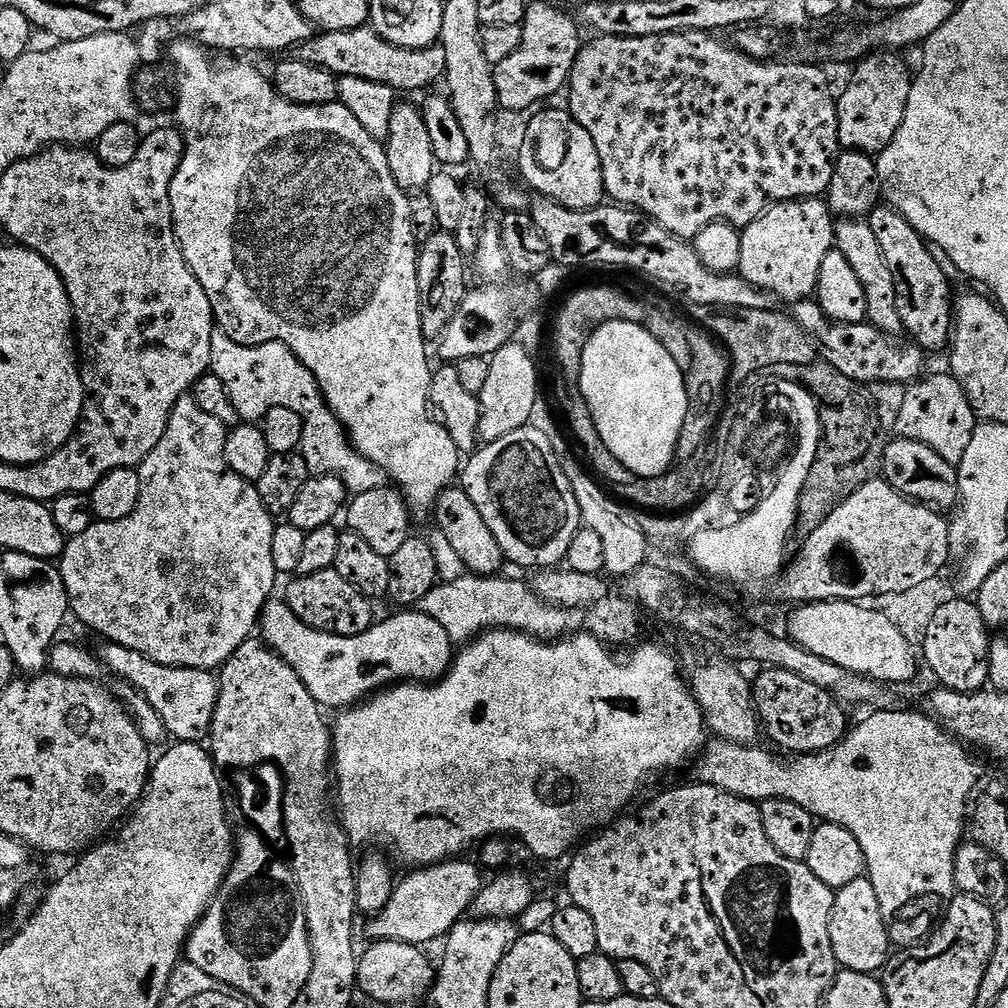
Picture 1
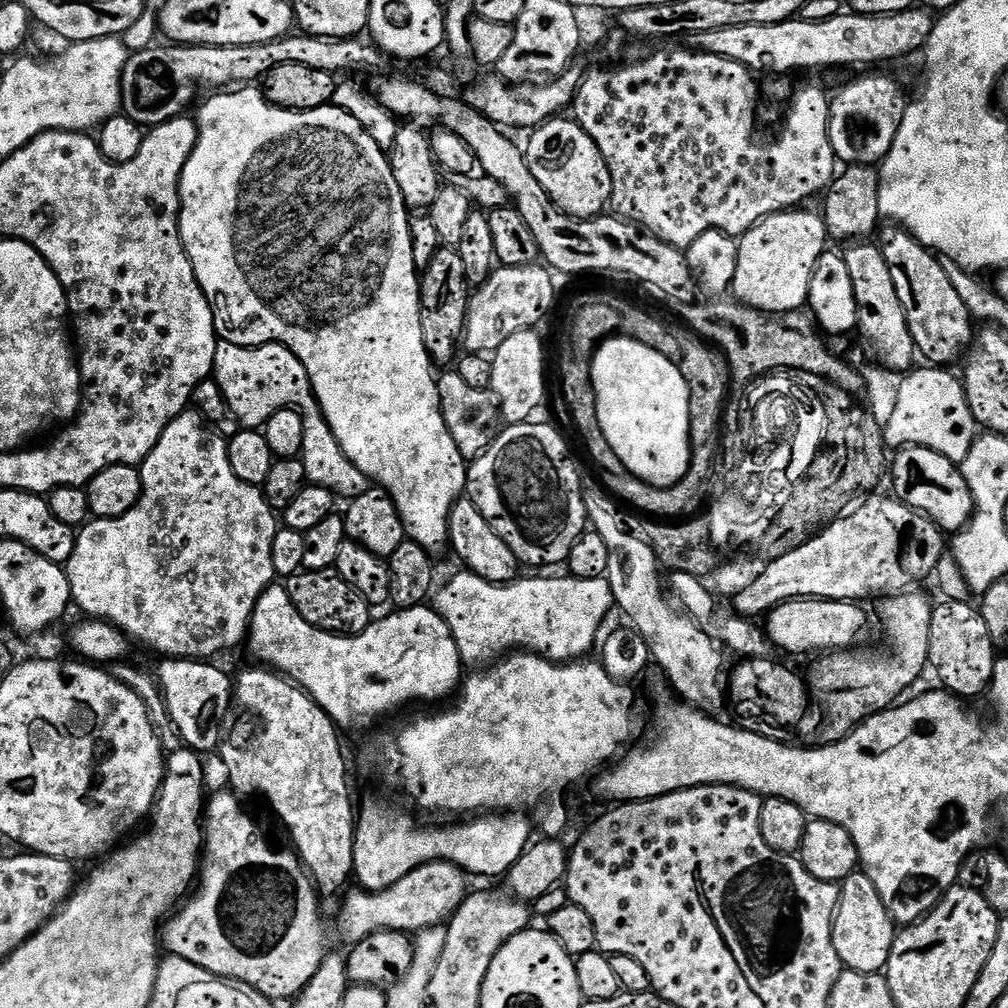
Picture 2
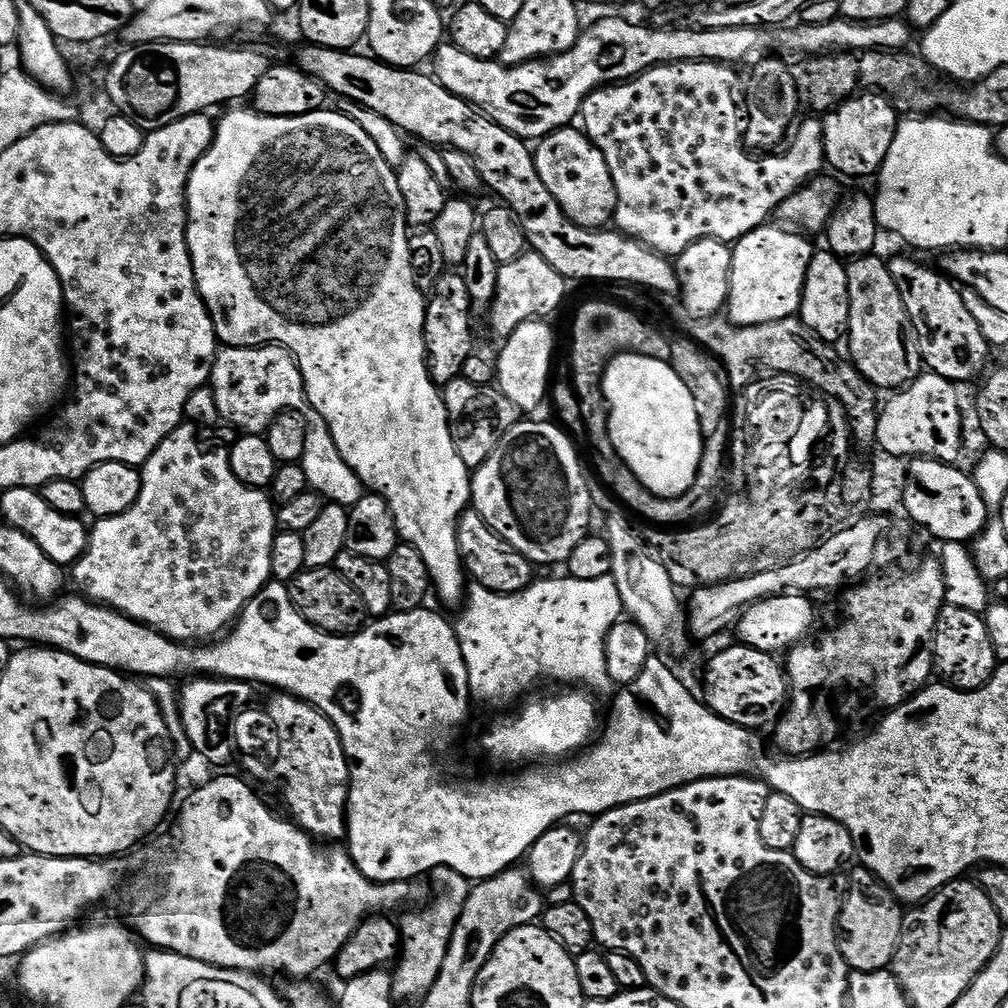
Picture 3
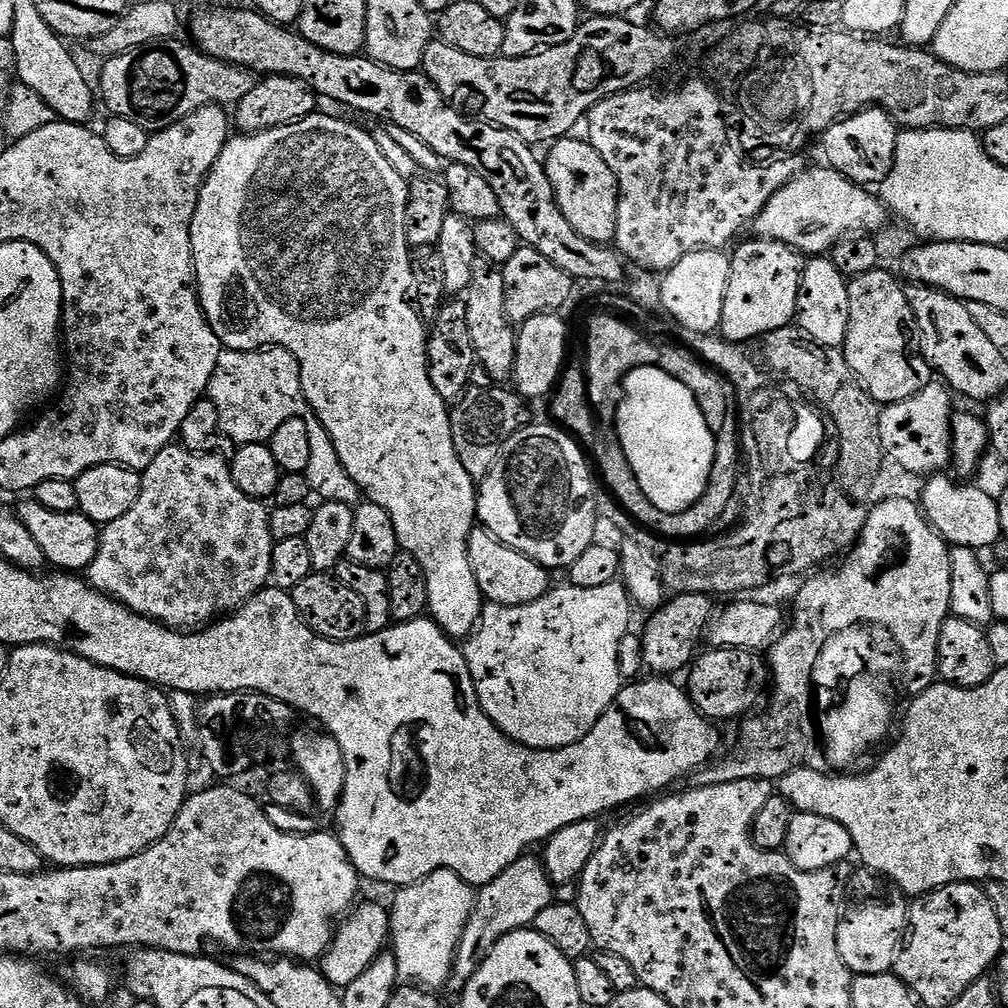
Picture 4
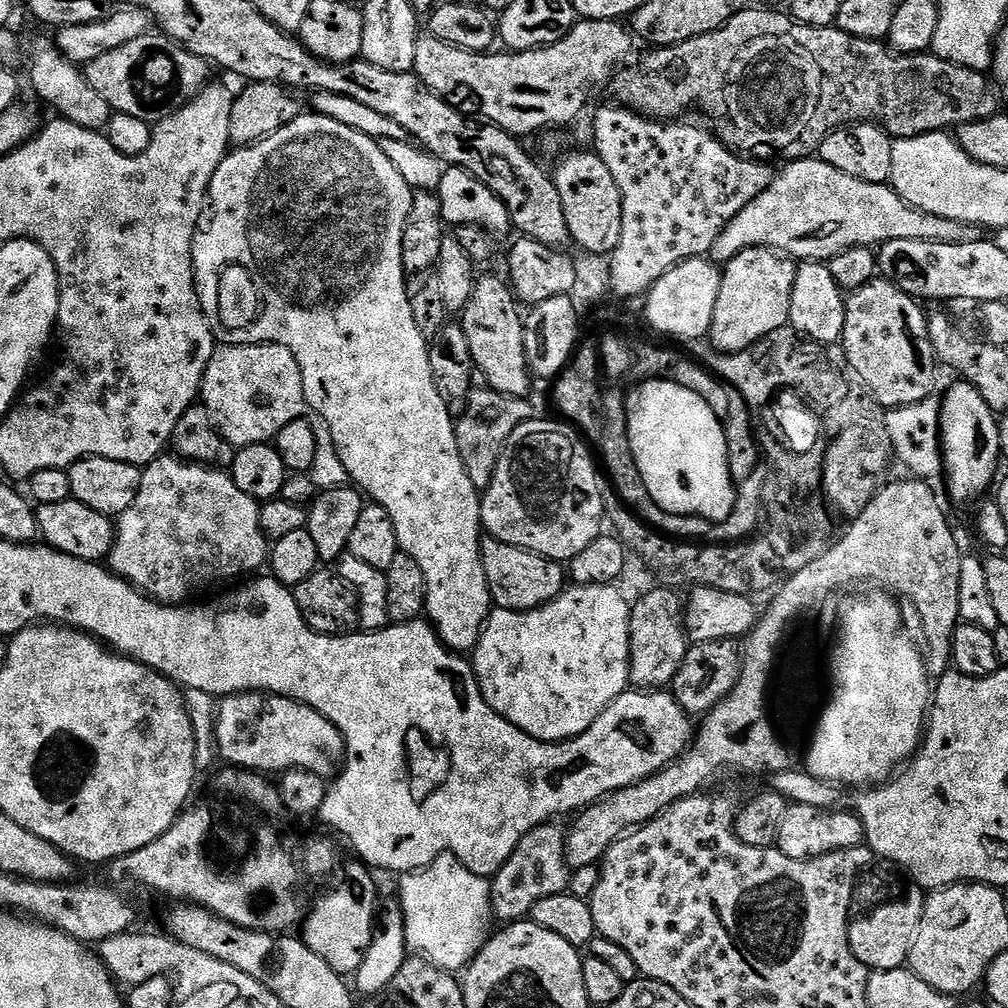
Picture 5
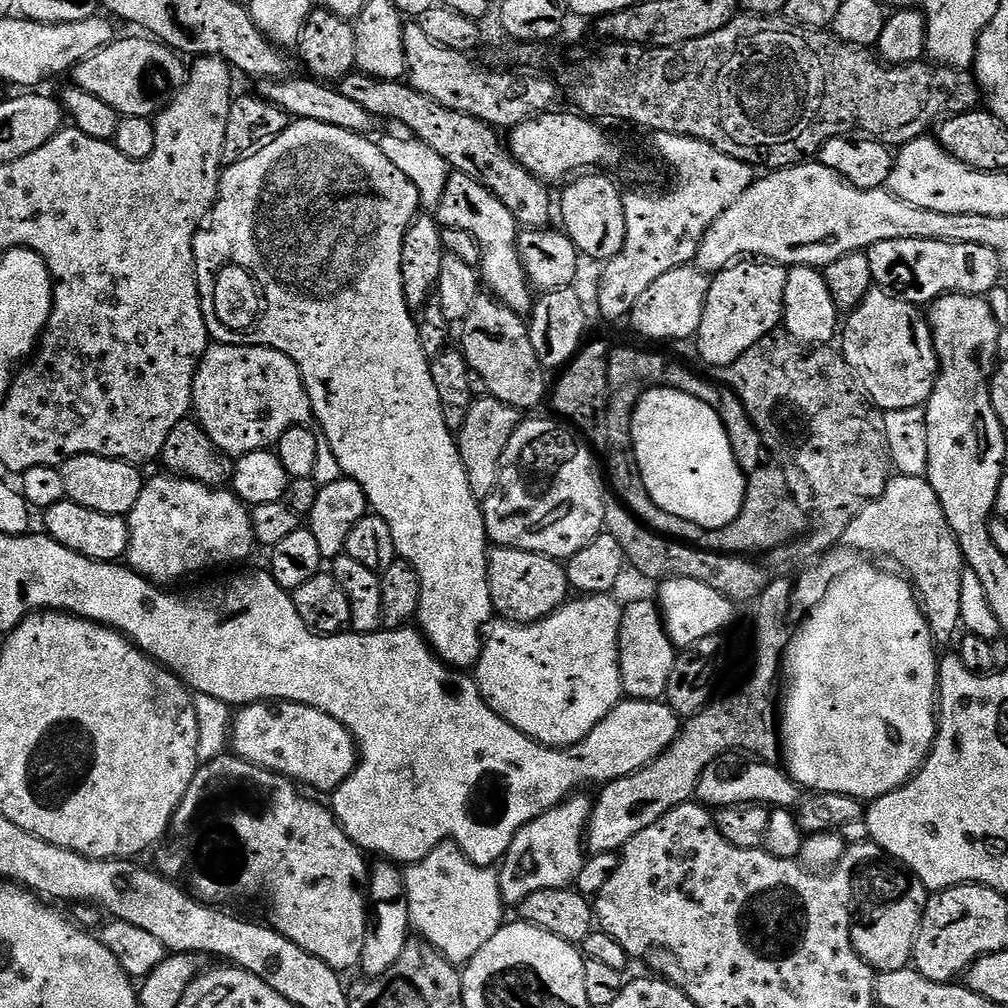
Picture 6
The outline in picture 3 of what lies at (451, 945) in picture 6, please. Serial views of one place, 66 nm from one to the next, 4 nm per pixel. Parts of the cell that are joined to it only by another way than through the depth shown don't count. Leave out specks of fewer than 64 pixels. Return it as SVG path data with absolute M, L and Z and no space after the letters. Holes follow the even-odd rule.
M438 868L434 879L440 883L440 893L437 894L436 901L421 912L410 913L398 924L402 951L394 968L392 994L399 999L400 996L404 1000L412 1000L415 996L416 999L423 998L430 986L434 986L434 978L438 978L438 970L442 970L442 962L448 953L454 926L462 914L464 903L468 900L470 882L462 874L452 872L449 868Z

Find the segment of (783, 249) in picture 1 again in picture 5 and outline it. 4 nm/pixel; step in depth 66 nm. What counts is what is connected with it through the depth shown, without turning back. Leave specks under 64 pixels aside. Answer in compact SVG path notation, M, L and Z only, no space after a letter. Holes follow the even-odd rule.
M747 248L723 265L714 318L708 331L711 347L721 354L741 352L788 324L797 261L770 248Z

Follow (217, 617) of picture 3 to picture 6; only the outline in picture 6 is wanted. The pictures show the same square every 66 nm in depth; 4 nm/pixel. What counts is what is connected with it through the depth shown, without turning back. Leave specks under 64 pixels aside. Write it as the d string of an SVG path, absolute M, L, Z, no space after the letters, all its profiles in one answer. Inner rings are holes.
M163 474L164 476L156 476L153 480L149 479L144 485L142 494L138 494L138 502L134 502L131 512L128 513L126 519L128 522L128 551L126 553L126 563L146 579L154 584L161 586L176 586L179 580L184 580L187 576L192 576L195 572L204 572L207 568L220 568L223 564L236 564L239 560L244 560L251 554L252 548L257 547L256 535L252 529L252 514L249 505L236 497L235 492L227 487L211 488L209 484L203 484L197 480L187 480L184 476L174 476L171 474Z

